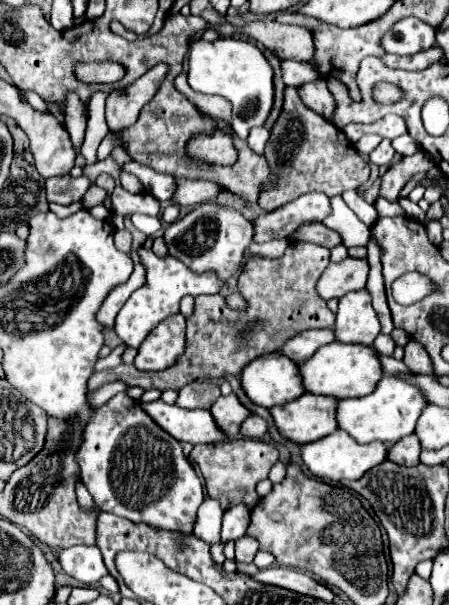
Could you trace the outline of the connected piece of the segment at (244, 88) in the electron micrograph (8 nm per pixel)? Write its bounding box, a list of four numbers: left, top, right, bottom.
[188,37,274,139]

